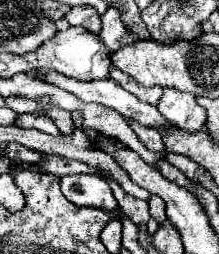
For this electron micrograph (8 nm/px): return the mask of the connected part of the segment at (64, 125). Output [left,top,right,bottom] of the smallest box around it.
[40,100,74,136]

